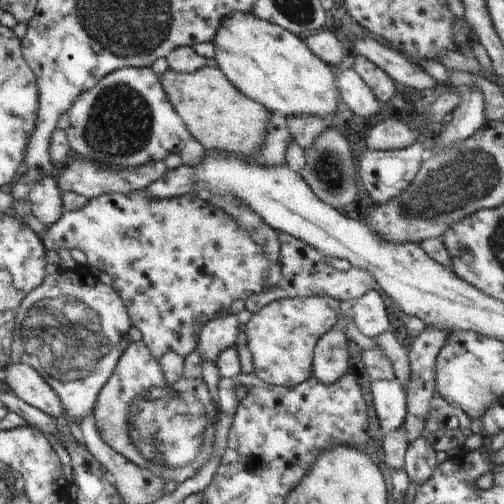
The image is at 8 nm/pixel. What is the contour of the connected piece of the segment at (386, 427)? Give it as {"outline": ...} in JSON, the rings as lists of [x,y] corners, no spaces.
{"outline":[[[399,380],[371,382],[371,396],[383,436],[403,426],[407,416],[407,394]]]}

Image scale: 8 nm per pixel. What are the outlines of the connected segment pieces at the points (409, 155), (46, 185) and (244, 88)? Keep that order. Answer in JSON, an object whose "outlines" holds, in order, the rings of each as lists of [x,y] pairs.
{"outlines":[[[[421,138],[417,142],[413,142],[409,148],[405,150],[395,150],[395,152],[373,152],[373,150],[363,150],[357,158],[355,158],[355,170],[357,170],[357,178],[361,180],[365,192],[371,196],[371,200],[375,204],[385,204],[391,198],[397,198],[415,178],[415,174],[419,172],[419,168],[423,166],[423,162],[431,156],[429,150],[423,148]]],[[[45,176],[43,180],[35,182],[31,190],[31,210],[49,228],[63,218],[63,190],[59,188],[57,178]]],[[[231,14],[223,20],[211,44],[215,46],[213,58],[219,70],[249,100],[263,104],[271,114],[283,118],[319,118],[325,126],[331,126],[337,100],[341,100],[335,72],[301,38],[253,14]]]]}

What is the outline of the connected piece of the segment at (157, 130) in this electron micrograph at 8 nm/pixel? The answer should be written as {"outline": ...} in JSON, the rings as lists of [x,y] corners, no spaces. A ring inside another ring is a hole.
{"outline":[[[123,68],[99,80],[99,84],[83,94],[67,110],[67,128],[63,130],[67,136],[67,144],[73,152],[83,156],[87,162],[97,164],[99,168],[117,168],[117,170],[133,170],[141,168],[151,160],[165,160],[169,154],[181,154],[185,142],[193,140],[191,132],[167,100],[159,78],[151,72],[151,68]]]}

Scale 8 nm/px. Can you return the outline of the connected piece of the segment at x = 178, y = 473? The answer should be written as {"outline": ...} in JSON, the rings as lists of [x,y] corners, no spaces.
{"outline":[[[139,340],[129,342],[115,376],[111,376],[111,384],[99,392],[95,424],[101,438],[137,468],[151,472],[163,482],[181,484],[211,460],[219,412],[203,380],[181,378],[167,384],[159,362]]]}

